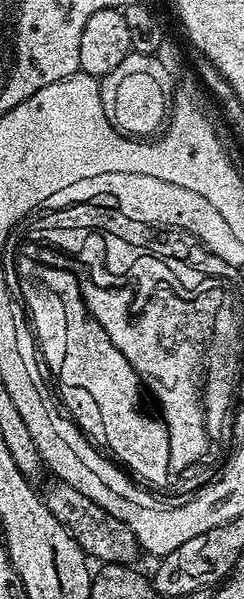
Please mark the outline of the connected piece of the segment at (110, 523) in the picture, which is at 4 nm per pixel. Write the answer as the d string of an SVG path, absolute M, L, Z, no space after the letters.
M53 482L49 493L44 493L45 505L59 518L61 525L73 535L75 542L84 550L86 557L92 558L101 564L127 564L136 565L137 559L143 556L143 549L137 535L131 530L128 522L112 516L103 506L91 502L87 494L79 494L75 486Z

